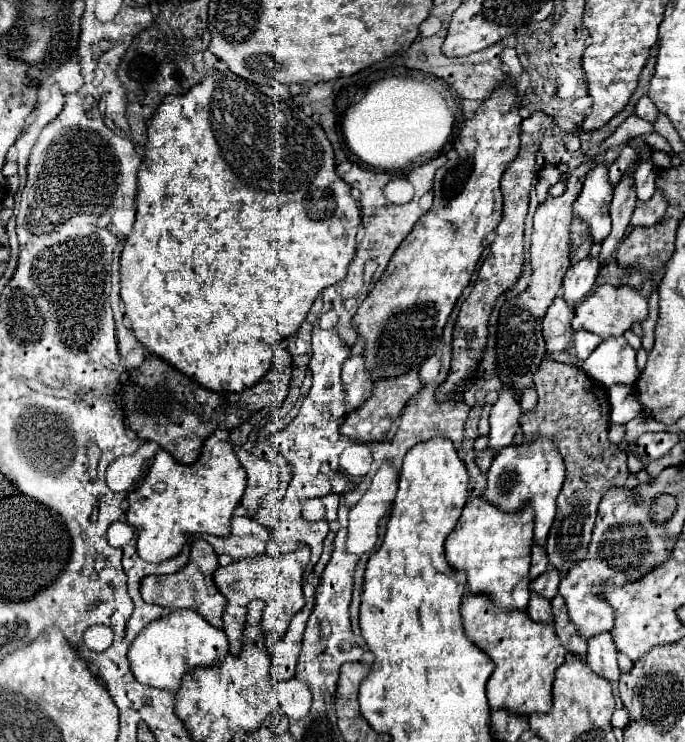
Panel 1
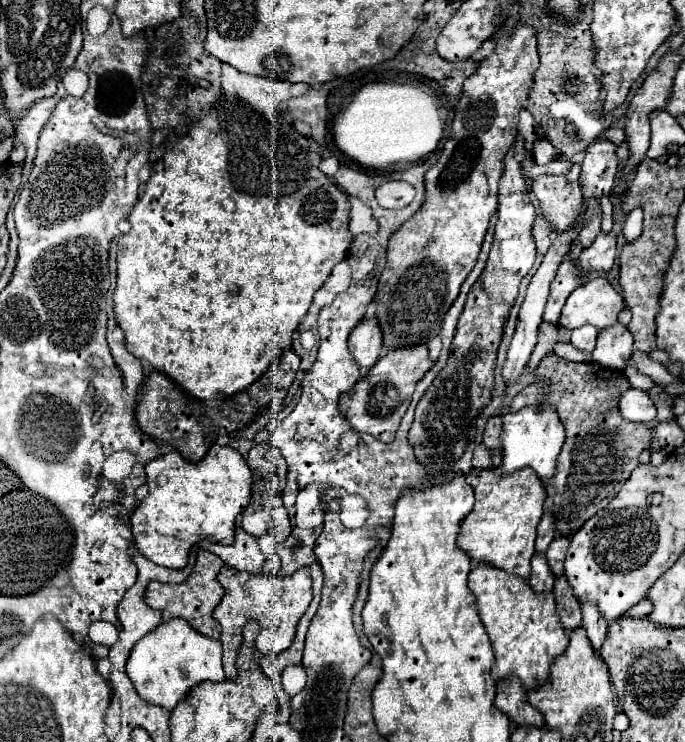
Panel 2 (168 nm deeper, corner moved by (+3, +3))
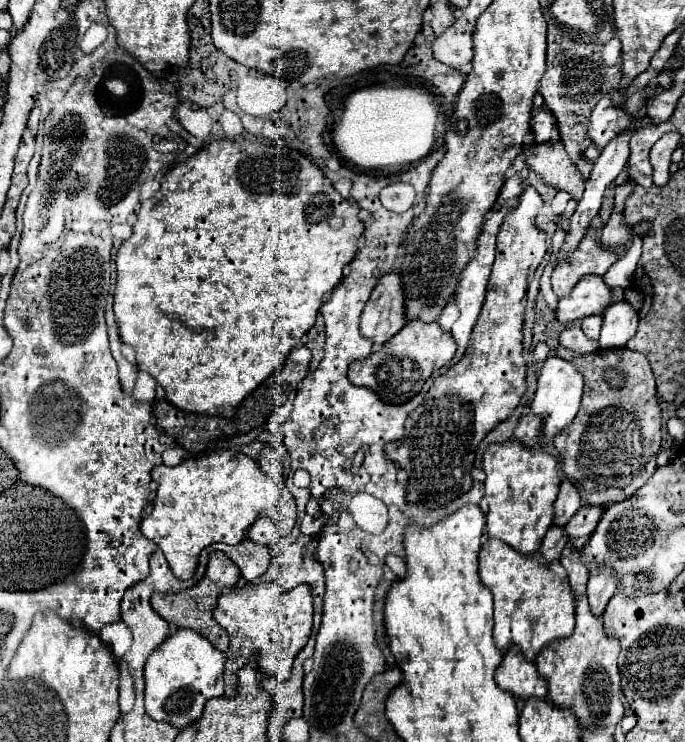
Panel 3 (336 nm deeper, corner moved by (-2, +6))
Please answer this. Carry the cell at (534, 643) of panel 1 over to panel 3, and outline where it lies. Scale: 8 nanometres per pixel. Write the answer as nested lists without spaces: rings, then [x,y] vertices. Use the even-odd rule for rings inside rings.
[[[487,540],[479,552],[479,574],[483,584],[493,592],[495,598],[495,628],[493,638],[501,652],[507,652],[509,644],[517,644],[527,660],[533,660],[543,646],[547,646],[555,638],[567,638],[575,630],[575,598],[569,586],[569,578],[561,562],[545,562],[541,558],[541,550],[531,554],[531,558],[523,558],[515,554],[511,546],[505,546],[501,540]]]

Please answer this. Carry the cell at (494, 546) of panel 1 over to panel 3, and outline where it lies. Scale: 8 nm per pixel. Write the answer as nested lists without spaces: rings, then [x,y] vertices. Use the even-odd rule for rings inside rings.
[[[495,442],[489,444],[483,454],[483,472],[485,472],[485,500],[487,500],[487,530],[489,538],[499,538],[507,542],[521,554],[533,554],[539,550],[541,540],[549,526],[553,524],[553,502],[559,492],[561,476],[557,470],[557,458],[547,450],[517,446],[517,442]]]

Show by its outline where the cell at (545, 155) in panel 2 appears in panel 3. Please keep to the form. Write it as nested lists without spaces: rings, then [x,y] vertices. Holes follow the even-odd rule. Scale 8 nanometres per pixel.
[[[537,108],[535,116],[531,120],[531,130],[533,130],[535,142],[549,142],[553,128],[555,128],[555,118],[549,114],[549,110]]]

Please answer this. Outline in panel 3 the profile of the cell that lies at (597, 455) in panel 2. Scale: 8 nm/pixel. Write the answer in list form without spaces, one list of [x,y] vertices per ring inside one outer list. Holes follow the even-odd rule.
[[[559,346],[555,354],[571,362],[573,366],[577,366],[577,370],[581,370],[585,378],[583,400],[581,400],[581,408],[575,420],[565,430],[561,430],[561,434],[557,434],[557,438],[553,440],[555,450],[559,450],[563,458],[561,474],[573,478],[575,486],[581,488],[581,500],[585,504],[603,504],[607,500],[621,502],[633,496],[633,492],[639,490],[649,480],[653,470],[657,470],[657,454],[661,450],[661,406],[659,406],[655,378],[653,378],[649,360],[641,352],[635,352],[629,348],[625,350],[601,350],[599,348],[595,352],[581,354],[581,352],[573,352],[569,348]],[[597,366],[623,366],[623,372],[629,372],[629,380],[625,388],[621,390],[609,388],[609,384],[605,382]]]

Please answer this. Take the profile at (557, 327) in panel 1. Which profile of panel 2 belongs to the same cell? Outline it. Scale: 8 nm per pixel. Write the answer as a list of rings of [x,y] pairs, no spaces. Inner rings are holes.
[[[564,259],[560,263],[560,269],[552,281],[552,289],[550,289],[550,295],[548,295],[548,303],[546,303],[546,311],[544,311],[544,321],[546,323],[552,323],[552,325],[558,325],[558,317],[560,317],[560,311],[564,307],[564,301],[566,297],[578,287],[586,283],[586,277],[580,275],[578,277],[578,271],[574,269],[574,263],[570,259]]]

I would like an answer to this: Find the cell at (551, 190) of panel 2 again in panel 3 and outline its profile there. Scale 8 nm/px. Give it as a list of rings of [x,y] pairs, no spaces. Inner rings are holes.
[[[551,142],[533,144],[531,148],[525,148],[523,154],[527,156],[525,164],[533,168],[533,172],[541,174],[541,178],[549,186],[565,190],[577,200],[583,196],[585,182],[577,166],[571,162],[563,144],[551,144]]]

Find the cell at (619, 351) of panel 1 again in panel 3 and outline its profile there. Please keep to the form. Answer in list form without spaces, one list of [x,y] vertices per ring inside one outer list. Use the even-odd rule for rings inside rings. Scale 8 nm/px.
[[[623,298],[609,304],[609,310],[603,314],[603,326],[601,326],[601,348],[623,348],[629,338],[637,332],[639,314],[637,310]]]

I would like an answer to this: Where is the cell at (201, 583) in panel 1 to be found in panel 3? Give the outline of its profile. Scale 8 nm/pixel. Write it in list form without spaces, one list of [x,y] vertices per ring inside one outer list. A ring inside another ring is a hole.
[[[213,552],[209,556],[209,564],[207,564],[207,572],[203,576],[203,580],[195,586],[191,586],[185,592],[179,594],[153,594],[151,598],[151,606],[153,610],[165,618],[169,624],[177,626],[177,628],[191,628],[195,632],[199,632],[201,636],[205,636],[217,650],[225,652],[229,646],[229,636],[225,634],[225,630],[213,620],[213,608],[217,606],[217,600],[221,596],[221,592],[225,588],[235,588],[237,580],[239,580],[239,570],[237,566],[233,566],[233,562],[229,562],[229,556],[223,552]]]

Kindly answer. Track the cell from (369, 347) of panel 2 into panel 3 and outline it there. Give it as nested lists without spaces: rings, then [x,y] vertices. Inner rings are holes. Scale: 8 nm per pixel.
[[[397,270],[385,274],[379,284],[375,286],[365,312],[361,316],[361,332],[365,338],[373,340],[375,344],[385,344],[391,336],[395,336],[405,326],[405,292],[401,290],[401,276]]]

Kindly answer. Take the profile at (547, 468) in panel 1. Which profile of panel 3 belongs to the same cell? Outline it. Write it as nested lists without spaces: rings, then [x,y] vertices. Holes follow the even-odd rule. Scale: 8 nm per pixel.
[[[551,354],[539,372],[537,392],[531,402],[531,412],[543,416],[543,442],[551,442],[557,430],[563,430],[573,422],[581,404],[581,394],[583,394],[583,374],[571,362],[565,362],[557,354]]]

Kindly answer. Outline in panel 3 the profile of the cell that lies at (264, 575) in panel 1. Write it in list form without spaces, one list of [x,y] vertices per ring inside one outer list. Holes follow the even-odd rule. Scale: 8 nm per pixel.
[[[259,584],[259,586],[243,586],[235,590],[225,590],[213,610],[213,618],[219,626],[225,628],[229,634],[229,650],[227,650],[227,664],[225,664],[225,696],[235,696],[237,686],[237,672],[247,662],[247,648],[259,656],[259,670],[267,676],[277,676],[281,682],[289,680],[293,660],[297,652],[305,646],[313,626],[313,602],[309,586],[301,584],[287,594],[275,596],[273,584]]]

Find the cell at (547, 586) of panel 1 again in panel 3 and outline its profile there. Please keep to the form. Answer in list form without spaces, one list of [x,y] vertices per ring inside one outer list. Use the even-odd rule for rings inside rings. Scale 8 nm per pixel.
[[[581,506],[577,514],[567,522],[567,532],[569,532],[569,544],[573,548],[585,546],[589,542],[589,534],[593,534],[593,526],[597,526],[597,520],[601,520],[601,510],[605,506]]]

